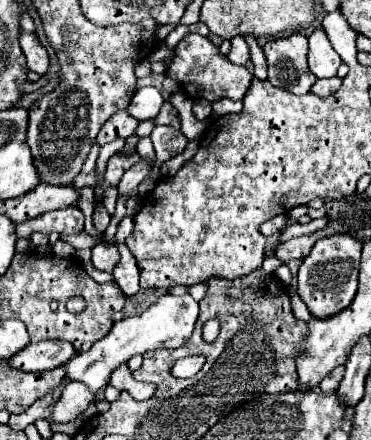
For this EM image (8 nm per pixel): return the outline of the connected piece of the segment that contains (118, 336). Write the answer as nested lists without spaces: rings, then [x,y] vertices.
[[[164,295],[160,297],[154,305],[150,305],[142,315],[126,317],[122,321],[116,321],[112,331],[98,341],[94,347],[90,347],[86,353],[74,355],[66,363],[66,377],[72,381],[82,381],[92,393],[96,393],[100,387],[104,387],[110,379],[110,373],[126,363],[132,355],[142,355],[150,349],[160,349],[160,347],[182,347],[194,329],[194,323],[198,319],[198,301],[194,301],[190,295]]]

